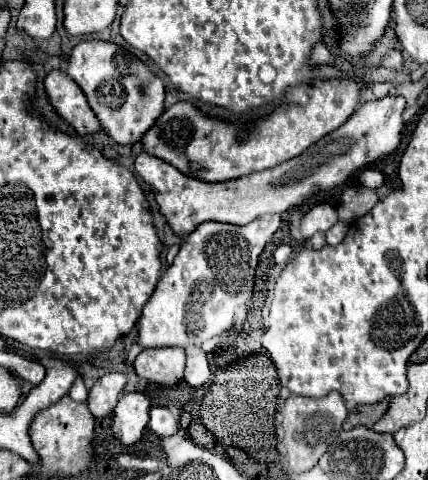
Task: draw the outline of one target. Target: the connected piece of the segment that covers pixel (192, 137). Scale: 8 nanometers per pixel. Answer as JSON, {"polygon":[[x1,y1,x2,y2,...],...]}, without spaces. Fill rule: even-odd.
{"polygon":[[355,76,325,80,325,90,313,90,305,104,283,104,269,116,257,120,255,128,259,130,239,130,237,124,205,116,191,102,177,102,167,108,145,134,143,150,175,166,185,176,205,182,225,182,247,176,249,172,275,168,345,124,361,104,363,84,365,80]]}

